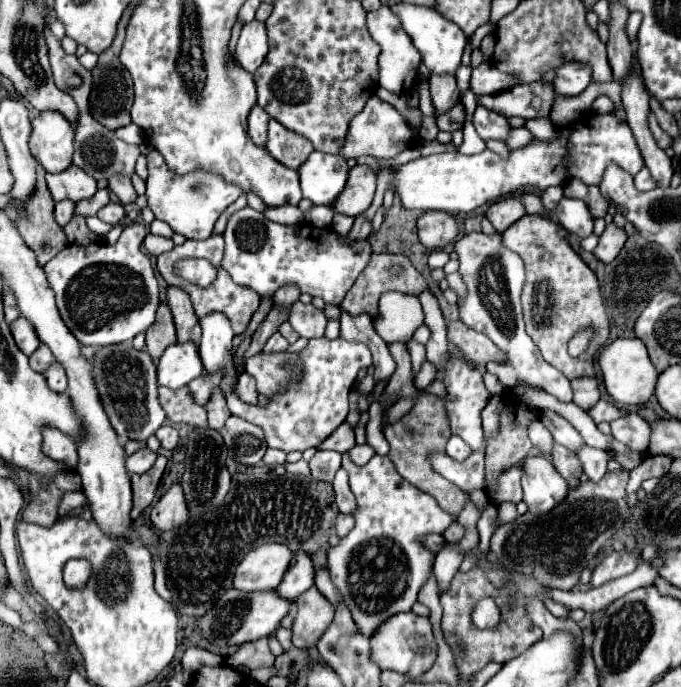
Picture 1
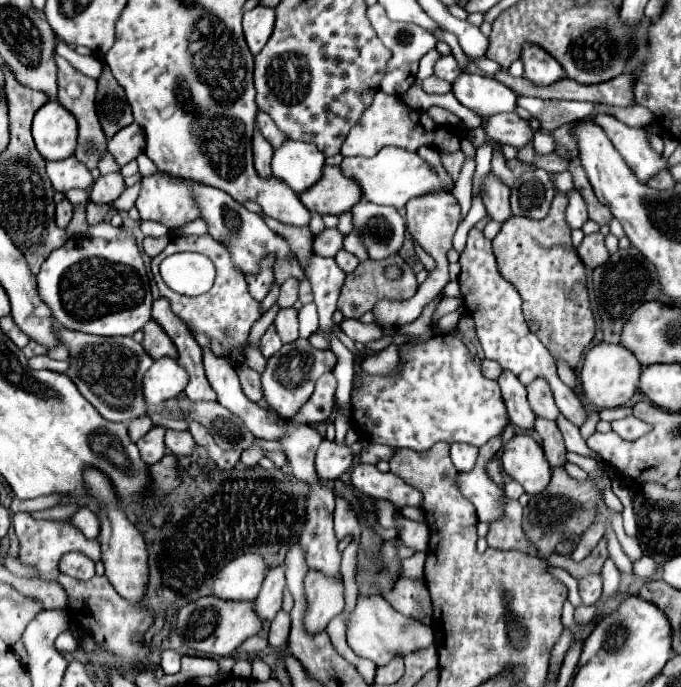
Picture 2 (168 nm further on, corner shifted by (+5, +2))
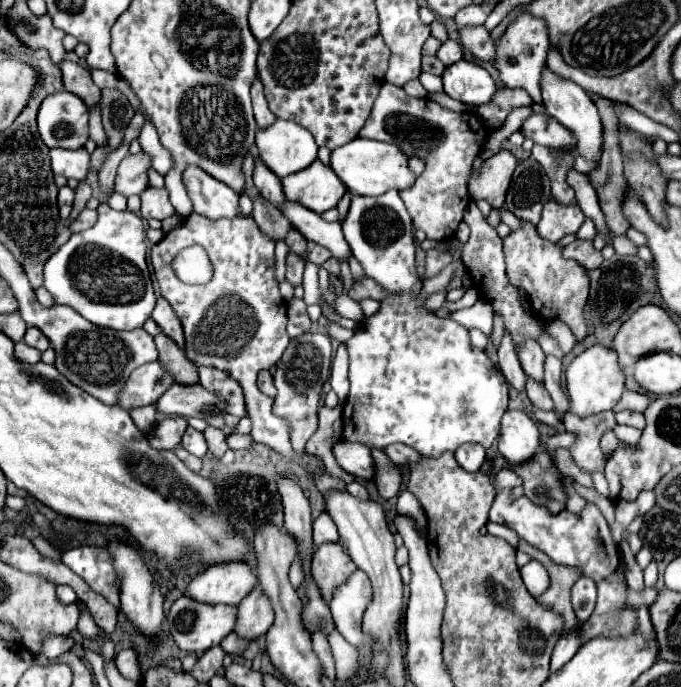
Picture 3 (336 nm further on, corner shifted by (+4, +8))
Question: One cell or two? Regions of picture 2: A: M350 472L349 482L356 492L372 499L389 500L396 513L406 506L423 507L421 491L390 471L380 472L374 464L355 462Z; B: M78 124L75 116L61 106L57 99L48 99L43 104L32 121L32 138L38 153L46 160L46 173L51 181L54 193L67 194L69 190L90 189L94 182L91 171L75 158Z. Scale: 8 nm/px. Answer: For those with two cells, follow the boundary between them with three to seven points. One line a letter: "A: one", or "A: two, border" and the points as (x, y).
A: one
B: two, border (74, 155), (60, 159), (46, 162)

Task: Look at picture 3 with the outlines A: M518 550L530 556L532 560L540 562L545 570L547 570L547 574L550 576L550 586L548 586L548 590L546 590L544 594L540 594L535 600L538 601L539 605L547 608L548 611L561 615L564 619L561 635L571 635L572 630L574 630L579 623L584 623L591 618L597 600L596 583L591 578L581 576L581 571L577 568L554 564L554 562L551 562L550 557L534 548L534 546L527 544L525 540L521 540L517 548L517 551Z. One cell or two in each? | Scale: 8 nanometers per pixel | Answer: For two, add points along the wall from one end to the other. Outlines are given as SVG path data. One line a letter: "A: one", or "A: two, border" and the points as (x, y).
A: two, border (581, 577), (570, 588), (571, 607), (579, 622)

